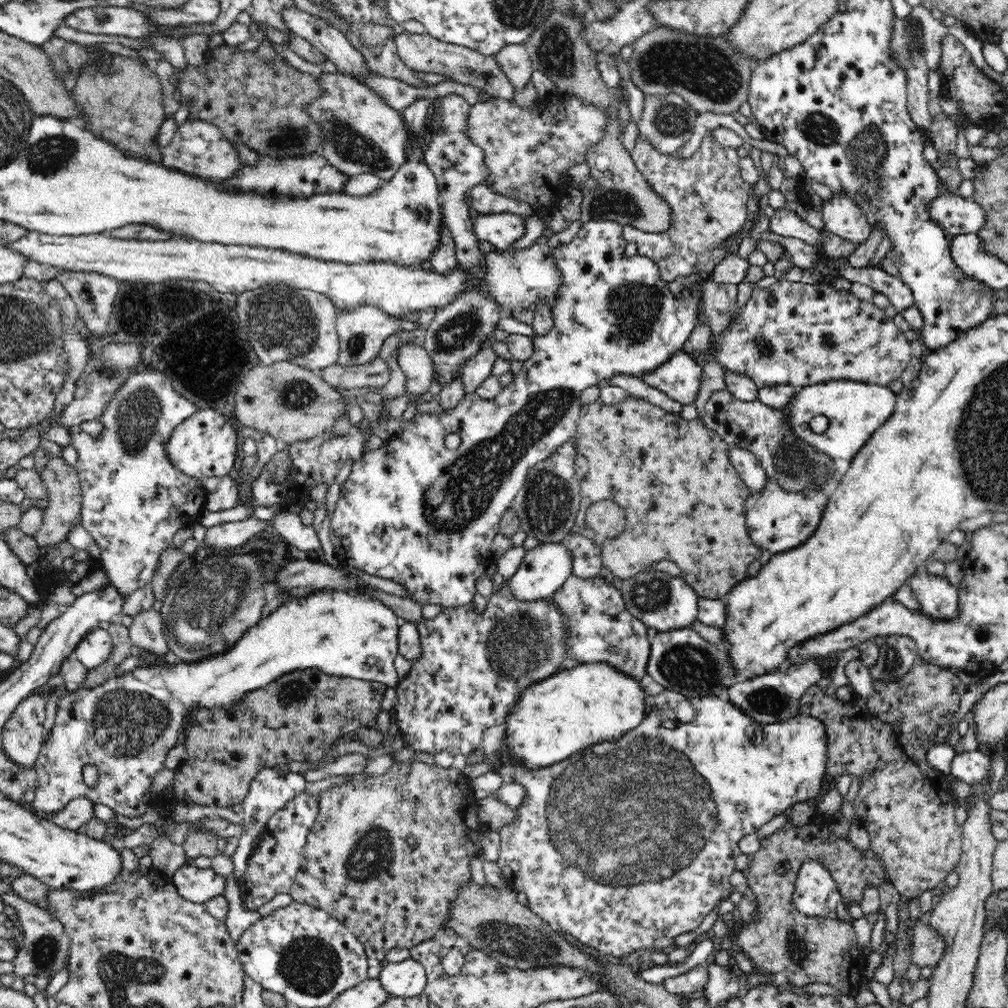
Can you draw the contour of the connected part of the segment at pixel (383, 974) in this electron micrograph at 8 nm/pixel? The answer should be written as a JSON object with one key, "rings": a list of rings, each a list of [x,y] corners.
{"rings":[[[404,960],[382,966],[377,979],[390,997],[412,998],[424,992],[426,971],[416,960]]]}

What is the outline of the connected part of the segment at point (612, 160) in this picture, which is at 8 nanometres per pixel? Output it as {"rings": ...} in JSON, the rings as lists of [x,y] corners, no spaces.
{"rings":[[[618,117],[609,122],[608,136],[600,141],[595,147],[589,148],[587,152],[587,164],[591,175],[598,181],[597,190],[588,190],[582,204],[580,204],[580,216],[582,222],[609,220],[621,225],[632,225],[644,232],[664,232],[668,230],[672,209],[664,199],[660,199],[644,175],[636,168],[636,163],[624,149],[620,142],[620,126]]]}

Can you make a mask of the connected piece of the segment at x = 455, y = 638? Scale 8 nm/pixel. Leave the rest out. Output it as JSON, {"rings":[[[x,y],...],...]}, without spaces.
{"rings":[[[505,579],[497,590],[493,592],[488,599],[488,604],[482,612],[476,612],[473,610],[471,604],[462,605],[459,607],[452,607],[442,610],[441,613],[432,618],[432,620],[421,619],[417,624],[418,634],[420,635],[420,656],[412,658],[410,660],[410,670],[404,677],[400,677],[395,687],[396,703],[392,707],[391,711],[386,715],[392,718],[392,722],[396,724],[398,735],[402,737],[404,747],[408,747],[415,752],[428,752],[428,754],[436,755],[443,750],[446,750],[448,754],[456,756],[456,754],[467,755],[476,748],[478,744],[482,743],[482,734],[486,728],[490,726],[502,725],[505,726],[507,722],[507,716],[511,714],[516,702],[520,698],[520,694],[526,691],[532,684],[548,678],[556,674],[562,669],[562,662],[566,660],[569,655],[567,649],[567,629],[568,621],[566,621],[565,614],[561,614],[557,602],[553,599],[553,596],[548,598],[540,598],[540,600],[518,600],[510,590],[509,579]]]}

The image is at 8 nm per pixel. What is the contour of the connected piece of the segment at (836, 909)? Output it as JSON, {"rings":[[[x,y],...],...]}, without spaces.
{"rings":[[[820,859],[804,862],[795,884],[794,906],[806,916],[828,916],[850,920],[849,907],[844,903],[831,872]]]}

